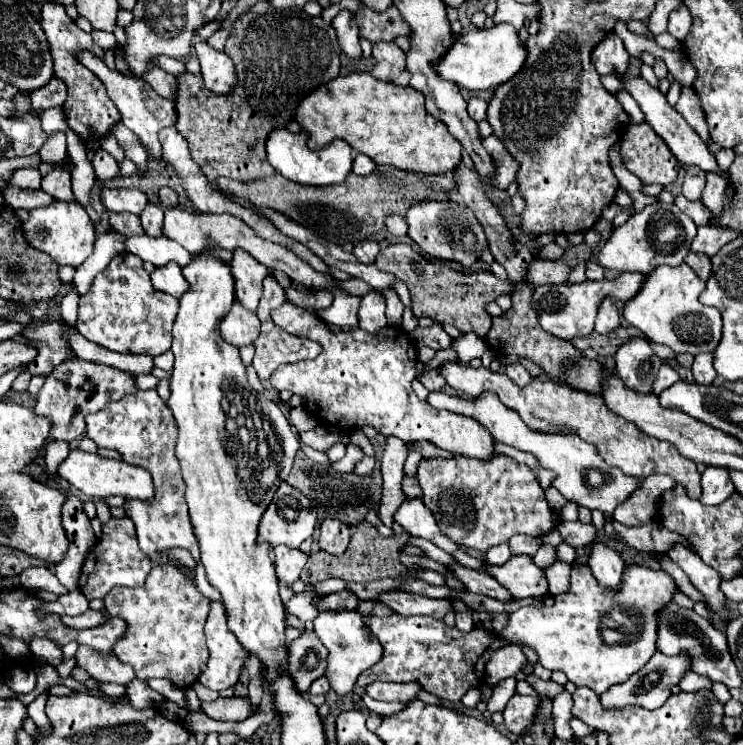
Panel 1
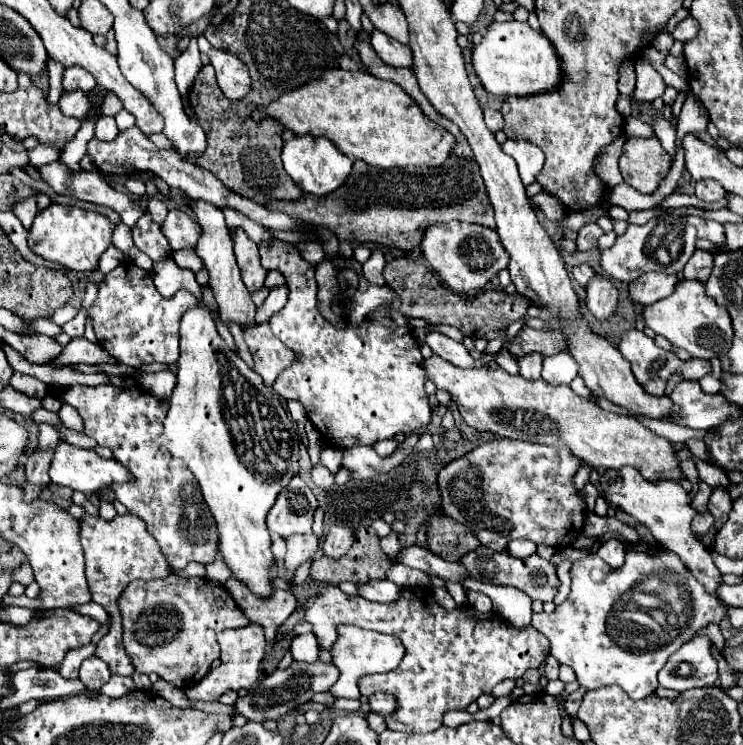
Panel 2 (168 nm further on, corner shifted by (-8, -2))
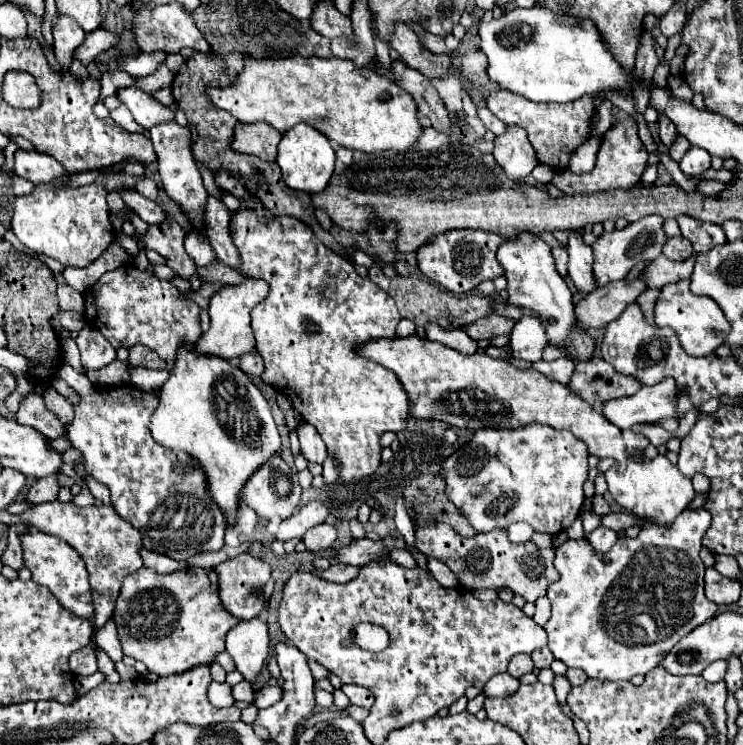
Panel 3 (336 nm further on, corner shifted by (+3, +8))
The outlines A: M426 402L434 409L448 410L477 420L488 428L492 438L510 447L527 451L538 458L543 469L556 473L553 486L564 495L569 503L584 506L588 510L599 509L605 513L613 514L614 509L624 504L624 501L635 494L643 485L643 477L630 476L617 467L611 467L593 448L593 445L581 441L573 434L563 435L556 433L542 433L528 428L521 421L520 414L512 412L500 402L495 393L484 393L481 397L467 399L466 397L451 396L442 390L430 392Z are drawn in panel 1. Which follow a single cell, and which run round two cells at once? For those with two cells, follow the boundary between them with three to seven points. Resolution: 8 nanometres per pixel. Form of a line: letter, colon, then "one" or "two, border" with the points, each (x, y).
A: one

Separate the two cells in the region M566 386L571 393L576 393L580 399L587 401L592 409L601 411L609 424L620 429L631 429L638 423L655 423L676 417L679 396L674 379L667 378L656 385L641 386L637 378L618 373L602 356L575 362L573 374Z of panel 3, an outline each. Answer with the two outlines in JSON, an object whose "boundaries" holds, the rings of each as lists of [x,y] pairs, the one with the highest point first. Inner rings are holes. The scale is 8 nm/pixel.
{"boundaries":[[[[602,356],[575,362],[566,386],[596,411],[601,411],[603,404],[611,399],[630,396],[642,389],[637,378],[618,373]]],[[[667,378],[656,385],[644,385],[633,395],[607,401],[601,412],[609,424],[631,429],[638,423],[655,423],[676,417],[678,400],[676,382]]]]}

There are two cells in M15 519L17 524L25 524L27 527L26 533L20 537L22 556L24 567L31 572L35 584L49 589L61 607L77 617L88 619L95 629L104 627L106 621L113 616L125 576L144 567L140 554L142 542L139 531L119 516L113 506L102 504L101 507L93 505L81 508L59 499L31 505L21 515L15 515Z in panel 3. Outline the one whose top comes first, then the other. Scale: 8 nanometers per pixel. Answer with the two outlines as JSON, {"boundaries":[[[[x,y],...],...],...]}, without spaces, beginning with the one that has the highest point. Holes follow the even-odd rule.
{"boundaries":[[[[59,499],[31,505],[21,515],[15,515],[15,519],[17,524],[25,524],[26,527],[37,528],[46,535],[58,537],[79,553],[85,562],[91,586],[94,605],[92,624],[95,629],[104,627],[106,621],[113,616],[125,576],[144,567],[140,554],[142,542],[139,531],[119,516],[113,506],[102,504],[101,507],[93,505],[81,508]]],[[[27,527],[26,533],[20,537],[22,542],[22,556],[24,567],[32,574],[32,580],[36,585],[43,585],[61,607],[74,613],[77,617],[94,620],[94,605],[91,594],[91,586],[88,571],[79,553],[65,544],[65,541],[55,536],[46,535],[37,528]]]]}

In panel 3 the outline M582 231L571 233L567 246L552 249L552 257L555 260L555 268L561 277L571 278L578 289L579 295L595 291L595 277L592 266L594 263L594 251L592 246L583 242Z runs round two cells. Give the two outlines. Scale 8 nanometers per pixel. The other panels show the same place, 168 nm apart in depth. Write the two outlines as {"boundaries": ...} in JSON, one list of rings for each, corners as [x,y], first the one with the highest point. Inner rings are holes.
{"boundaries":[[[[582,231],[571,233],[565,250],[568,254],[567,272],[573,284],[578,289],[579,295],[595,291],[595,277],[592,266],[594,251],[592,246],[583,242]]],[[[555,247],[551,251],[552,257],[555,260],[555,268],[557,268],[557,273],[560,273],[561,277],[567,279],[567,263],[568,263],[568,254],[564,247]]]]}

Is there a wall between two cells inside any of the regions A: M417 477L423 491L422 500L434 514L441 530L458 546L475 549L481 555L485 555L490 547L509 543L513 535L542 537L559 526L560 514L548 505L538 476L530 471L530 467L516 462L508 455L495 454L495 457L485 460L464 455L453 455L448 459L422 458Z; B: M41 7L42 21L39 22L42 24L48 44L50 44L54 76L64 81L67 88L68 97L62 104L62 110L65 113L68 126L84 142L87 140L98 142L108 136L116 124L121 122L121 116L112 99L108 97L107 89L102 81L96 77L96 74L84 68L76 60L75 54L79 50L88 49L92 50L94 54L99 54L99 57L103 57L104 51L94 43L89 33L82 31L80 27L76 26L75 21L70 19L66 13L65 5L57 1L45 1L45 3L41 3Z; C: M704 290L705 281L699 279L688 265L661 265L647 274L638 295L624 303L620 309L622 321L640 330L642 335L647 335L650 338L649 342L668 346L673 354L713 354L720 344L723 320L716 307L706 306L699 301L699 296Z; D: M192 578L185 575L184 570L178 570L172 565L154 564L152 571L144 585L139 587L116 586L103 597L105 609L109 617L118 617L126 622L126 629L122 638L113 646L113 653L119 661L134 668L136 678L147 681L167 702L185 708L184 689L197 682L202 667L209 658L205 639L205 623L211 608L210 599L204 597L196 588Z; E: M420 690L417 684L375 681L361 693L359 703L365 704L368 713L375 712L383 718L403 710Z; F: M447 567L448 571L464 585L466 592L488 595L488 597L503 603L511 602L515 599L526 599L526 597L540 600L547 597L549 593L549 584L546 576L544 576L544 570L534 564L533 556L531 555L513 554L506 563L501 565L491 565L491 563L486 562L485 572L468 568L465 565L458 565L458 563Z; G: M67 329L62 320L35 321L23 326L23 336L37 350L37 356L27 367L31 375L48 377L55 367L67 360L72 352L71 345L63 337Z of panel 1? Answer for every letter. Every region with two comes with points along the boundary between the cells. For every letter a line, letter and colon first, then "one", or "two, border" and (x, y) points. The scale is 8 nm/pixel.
A: one
B: one
C: one
D: two, border (147, 682), (150, 678), (159, 677), (167, 679), (183, 689)
E: two, border (363, 692), (376, 700), (408, 702)
F: two, border (485, 571), (495, 578), (514, 599)
G: one

